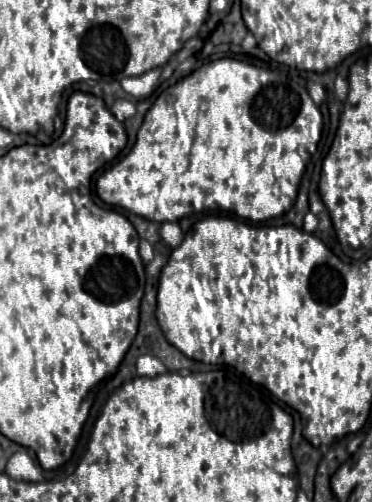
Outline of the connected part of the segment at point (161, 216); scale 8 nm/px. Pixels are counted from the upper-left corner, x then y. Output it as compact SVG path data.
M225 57L225 59L203 65L201 69L197 69L191 75L183 77L177 85L169 87L157 97L157 101L151 105L151 109L145 115L145 121L143 121L143 125L137 133L137 141L135 141L133 149L119 163L111 165L105 173L99 175L97 183L95 183L95 191L97 191L101 201L105 201L109 205L123 207L123 209L127 209L135 215L141 215L141 217L145 217L149 221L157 221L157 223L165 223L165 221L175 223L183 217L189 217L189 215L201 213L201 211L227 211L227 213L233 213L233 215L237 215L241 219L247 219L247 221L253 221L253 223L269 221L269 219L285 215L293 207L293 203L297 199L299 181L301 181L301 177L305 173L305 167L307 167L307 163L309 163L311 155L315 153L317 143L321 139L321 127L323 127L321 111L311 101L305 87L301 87L295 81L289 81L285 77L275 75L271 69L261 69L261 67L255 67L251 63Z

